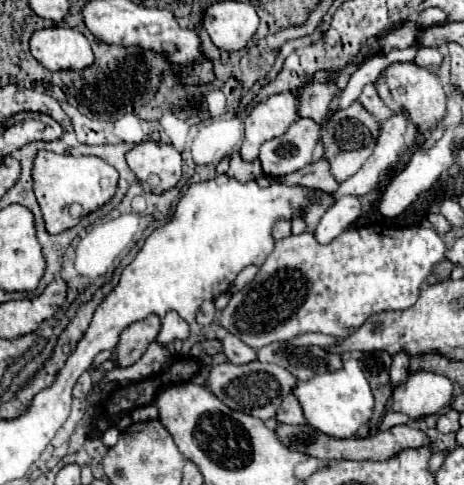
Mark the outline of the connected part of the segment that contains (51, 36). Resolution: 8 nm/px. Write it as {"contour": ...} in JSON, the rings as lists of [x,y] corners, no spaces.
{"contour":[[[65,26],[37,30],[31,36],[31,54],[51,72],[83,70],[95,60],[89,40],[79,30]]]}

